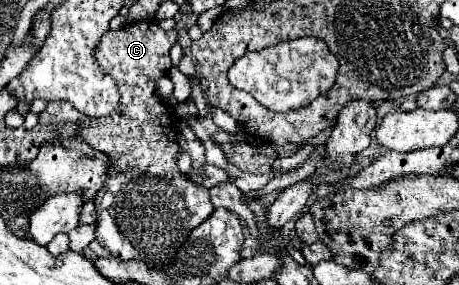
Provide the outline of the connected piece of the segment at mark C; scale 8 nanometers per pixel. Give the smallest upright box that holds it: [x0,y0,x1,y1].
[39,20,213,268]

